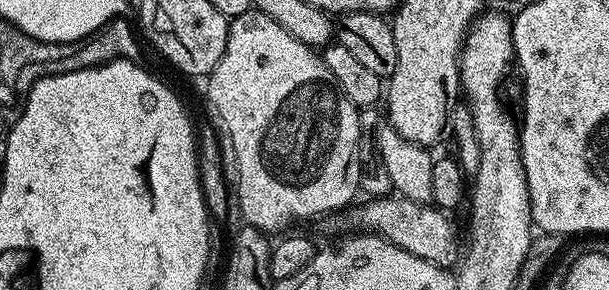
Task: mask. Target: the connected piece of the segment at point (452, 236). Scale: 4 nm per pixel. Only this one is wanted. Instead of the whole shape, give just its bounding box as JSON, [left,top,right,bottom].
[348,196,459,267]

